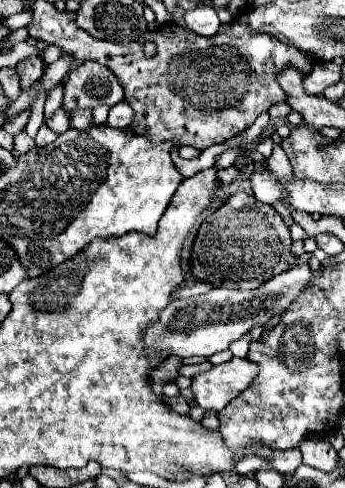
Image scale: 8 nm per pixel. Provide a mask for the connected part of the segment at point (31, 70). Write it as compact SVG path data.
M32 55L32 57L26 57L18 63L18 71L20 71L20 85L22 89L30 89L44 73L44 63L38 55Z

